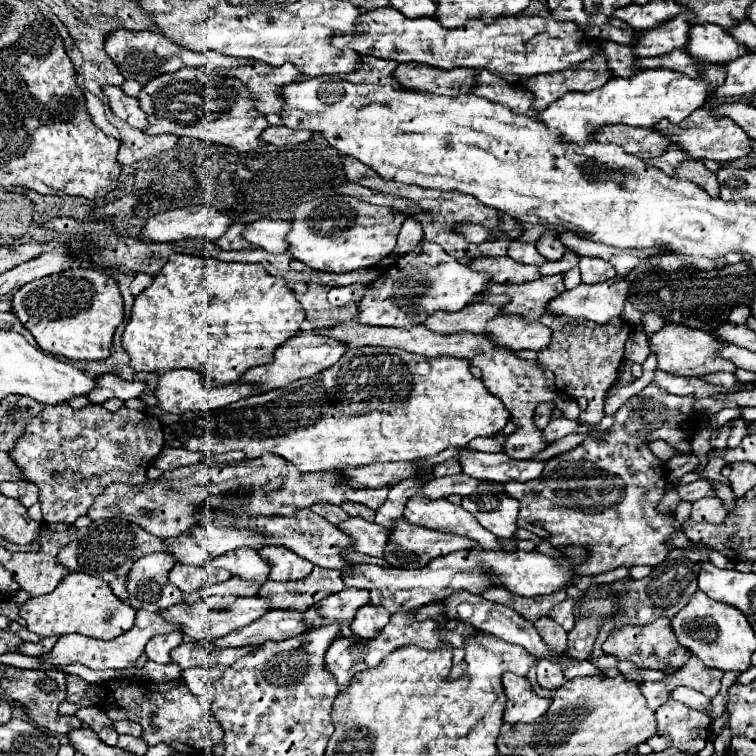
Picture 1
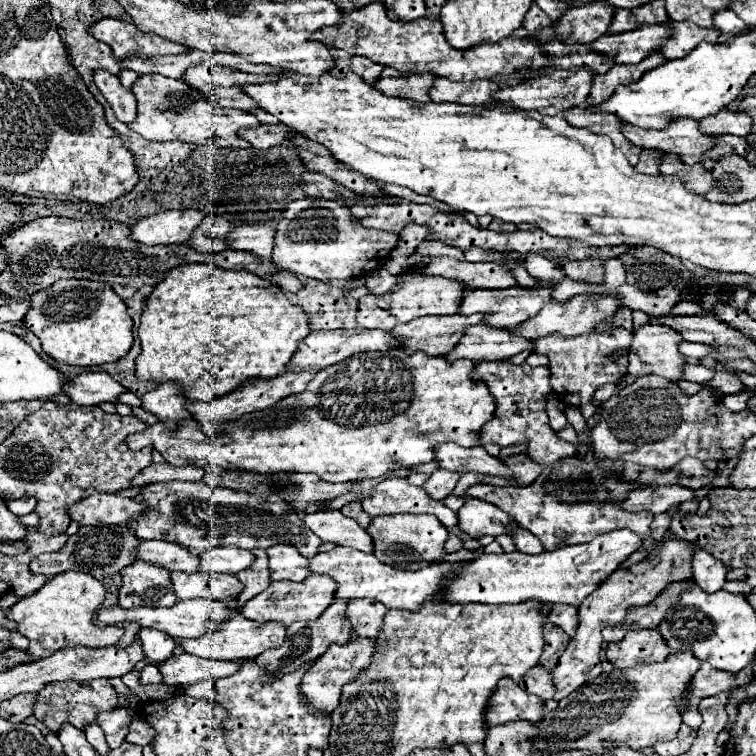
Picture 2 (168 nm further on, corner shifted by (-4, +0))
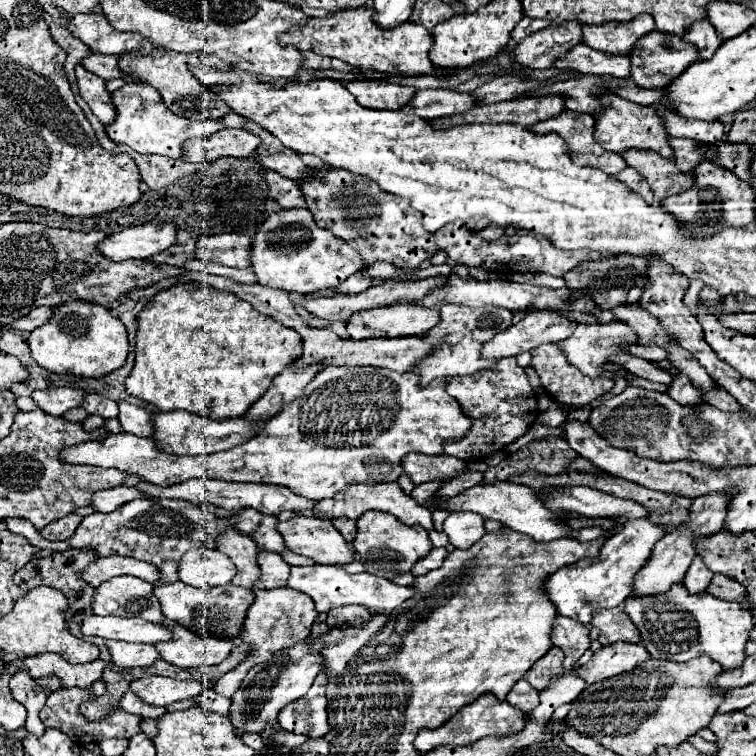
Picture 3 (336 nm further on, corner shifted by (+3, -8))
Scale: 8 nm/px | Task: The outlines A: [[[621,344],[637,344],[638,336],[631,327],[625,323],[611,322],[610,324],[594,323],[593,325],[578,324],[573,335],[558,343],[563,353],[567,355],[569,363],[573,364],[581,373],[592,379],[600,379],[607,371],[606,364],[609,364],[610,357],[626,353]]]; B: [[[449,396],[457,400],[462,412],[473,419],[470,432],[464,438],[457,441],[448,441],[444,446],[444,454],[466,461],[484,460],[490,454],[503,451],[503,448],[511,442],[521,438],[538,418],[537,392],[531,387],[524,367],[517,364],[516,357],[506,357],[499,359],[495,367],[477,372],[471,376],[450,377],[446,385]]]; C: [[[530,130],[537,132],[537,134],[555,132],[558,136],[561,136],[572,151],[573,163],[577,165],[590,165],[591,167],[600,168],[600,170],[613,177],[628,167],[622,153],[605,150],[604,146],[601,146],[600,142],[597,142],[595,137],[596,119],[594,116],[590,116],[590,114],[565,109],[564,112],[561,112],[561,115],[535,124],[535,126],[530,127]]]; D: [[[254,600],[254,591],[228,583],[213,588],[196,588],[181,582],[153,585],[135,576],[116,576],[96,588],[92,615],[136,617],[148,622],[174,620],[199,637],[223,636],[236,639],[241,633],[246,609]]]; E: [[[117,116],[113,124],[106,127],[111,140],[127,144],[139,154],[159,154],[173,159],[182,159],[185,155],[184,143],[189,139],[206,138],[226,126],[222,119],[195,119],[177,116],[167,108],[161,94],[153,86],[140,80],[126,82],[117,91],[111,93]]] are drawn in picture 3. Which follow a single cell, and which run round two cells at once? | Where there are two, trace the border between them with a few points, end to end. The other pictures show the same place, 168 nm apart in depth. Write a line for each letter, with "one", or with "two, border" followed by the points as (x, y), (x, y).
A: one
B: one
C: one
D: two, border (154, 585), (152, 592), (158, 600), (160, 611), (164, 618)
E: one

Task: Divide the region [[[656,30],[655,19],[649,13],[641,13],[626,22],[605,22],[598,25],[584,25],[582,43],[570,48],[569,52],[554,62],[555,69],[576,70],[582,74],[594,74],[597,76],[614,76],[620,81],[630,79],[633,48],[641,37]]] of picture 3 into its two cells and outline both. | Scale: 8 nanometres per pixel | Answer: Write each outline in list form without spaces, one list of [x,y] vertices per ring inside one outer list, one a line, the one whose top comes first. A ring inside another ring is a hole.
[[[641,13],[626,22],[605,22],[584,25],[582,43],[600,52],[631,53],[641,37],[656,30],[655,19],[649,13]]]
[[[580,43],[556,60],[554,67],[557,70],[576,70],[580,72],[580,75],[610,75],[621,81],[625,78],[630,79],[631,61],[630,53],[600,52],[588,47],[585,43]]]

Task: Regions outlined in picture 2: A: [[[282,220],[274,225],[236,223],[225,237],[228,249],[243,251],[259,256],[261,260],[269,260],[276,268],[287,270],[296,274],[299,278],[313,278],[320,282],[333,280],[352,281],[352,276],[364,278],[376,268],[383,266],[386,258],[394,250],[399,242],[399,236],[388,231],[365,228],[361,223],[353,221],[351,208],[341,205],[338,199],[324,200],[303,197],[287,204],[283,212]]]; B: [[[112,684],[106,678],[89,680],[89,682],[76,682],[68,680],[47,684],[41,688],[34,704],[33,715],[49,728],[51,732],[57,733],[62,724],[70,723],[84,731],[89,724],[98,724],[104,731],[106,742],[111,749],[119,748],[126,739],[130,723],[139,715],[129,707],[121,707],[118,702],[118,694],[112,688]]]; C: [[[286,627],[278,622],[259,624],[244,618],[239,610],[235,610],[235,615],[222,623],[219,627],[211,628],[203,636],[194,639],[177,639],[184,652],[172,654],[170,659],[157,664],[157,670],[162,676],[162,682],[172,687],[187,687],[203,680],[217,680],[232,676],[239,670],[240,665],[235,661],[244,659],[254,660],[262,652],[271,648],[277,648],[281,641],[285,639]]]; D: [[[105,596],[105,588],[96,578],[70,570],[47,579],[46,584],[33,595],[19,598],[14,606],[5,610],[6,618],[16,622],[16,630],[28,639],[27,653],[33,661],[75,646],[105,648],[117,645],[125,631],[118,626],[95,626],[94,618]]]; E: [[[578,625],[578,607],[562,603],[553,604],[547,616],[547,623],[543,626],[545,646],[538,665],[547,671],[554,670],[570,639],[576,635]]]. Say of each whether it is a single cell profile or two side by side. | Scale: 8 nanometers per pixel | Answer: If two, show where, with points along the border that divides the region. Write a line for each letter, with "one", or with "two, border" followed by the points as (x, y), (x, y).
A: two, border (274, 225), (274, 239), (269, 259)
B: two, border (120, 707), (102, 711), (96, 717), (97, 723)
C: two, border (184, 652), (199, 655), (206, 659), (234, 661)
D: one
E: two, border (547, 621), (557, 625), (570, 638)

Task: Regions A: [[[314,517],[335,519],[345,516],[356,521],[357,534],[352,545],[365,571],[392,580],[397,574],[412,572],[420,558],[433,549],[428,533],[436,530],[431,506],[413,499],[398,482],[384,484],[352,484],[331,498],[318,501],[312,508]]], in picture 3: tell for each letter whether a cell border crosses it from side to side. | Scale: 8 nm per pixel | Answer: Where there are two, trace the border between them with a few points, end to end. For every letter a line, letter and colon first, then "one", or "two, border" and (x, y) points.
A: two, border (355, 520), (368, 510), (380, 510), (386, 511), (407, 525), (420, 525), (428, 532)

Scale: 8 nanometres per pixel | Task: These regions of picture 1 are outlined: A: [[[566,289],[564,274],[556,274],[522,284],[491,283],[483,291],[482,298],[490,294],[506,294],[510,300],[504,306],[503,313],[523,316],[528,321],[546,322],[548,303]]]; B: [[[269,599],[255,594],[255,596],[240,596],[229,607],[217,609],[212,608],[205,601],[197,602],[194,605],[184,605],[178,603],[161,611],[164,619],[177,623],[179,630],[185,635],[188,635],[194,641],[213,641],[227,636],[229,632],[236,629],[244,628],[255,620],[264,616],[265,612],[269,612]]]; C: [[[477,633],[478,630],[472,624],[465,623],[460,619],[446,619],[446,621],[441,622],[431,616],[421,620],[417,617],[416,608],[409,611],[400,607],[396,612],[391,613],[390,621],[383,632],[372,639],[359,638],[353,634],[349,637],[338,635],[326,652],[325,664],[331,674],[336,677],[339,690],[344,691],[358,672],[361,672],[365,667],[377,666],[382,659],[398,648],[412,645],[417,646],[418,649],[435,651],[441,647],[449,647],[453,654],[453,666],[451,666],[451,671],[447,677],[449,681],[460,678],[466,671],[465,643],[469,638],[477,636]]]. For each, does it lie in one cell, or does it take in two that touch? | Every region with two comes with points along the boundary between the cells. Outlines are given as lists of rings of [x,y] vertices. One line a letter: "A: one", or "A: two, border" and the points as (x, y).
A: one
B: one
C: one

